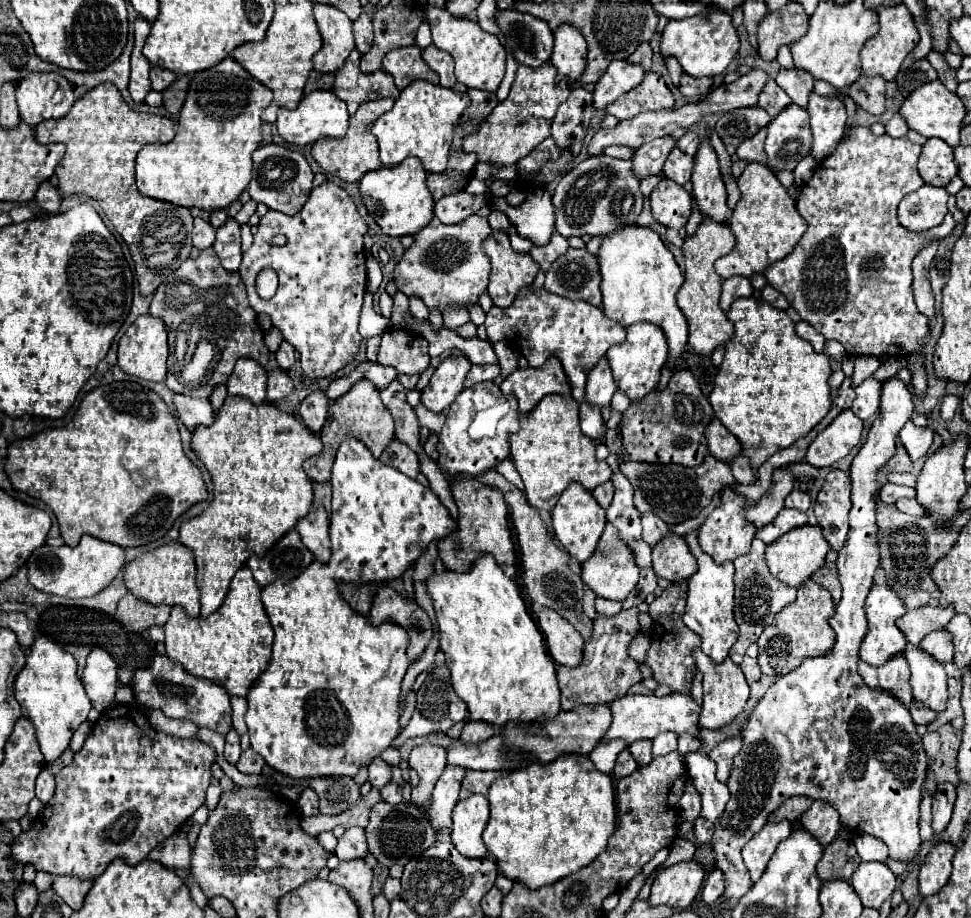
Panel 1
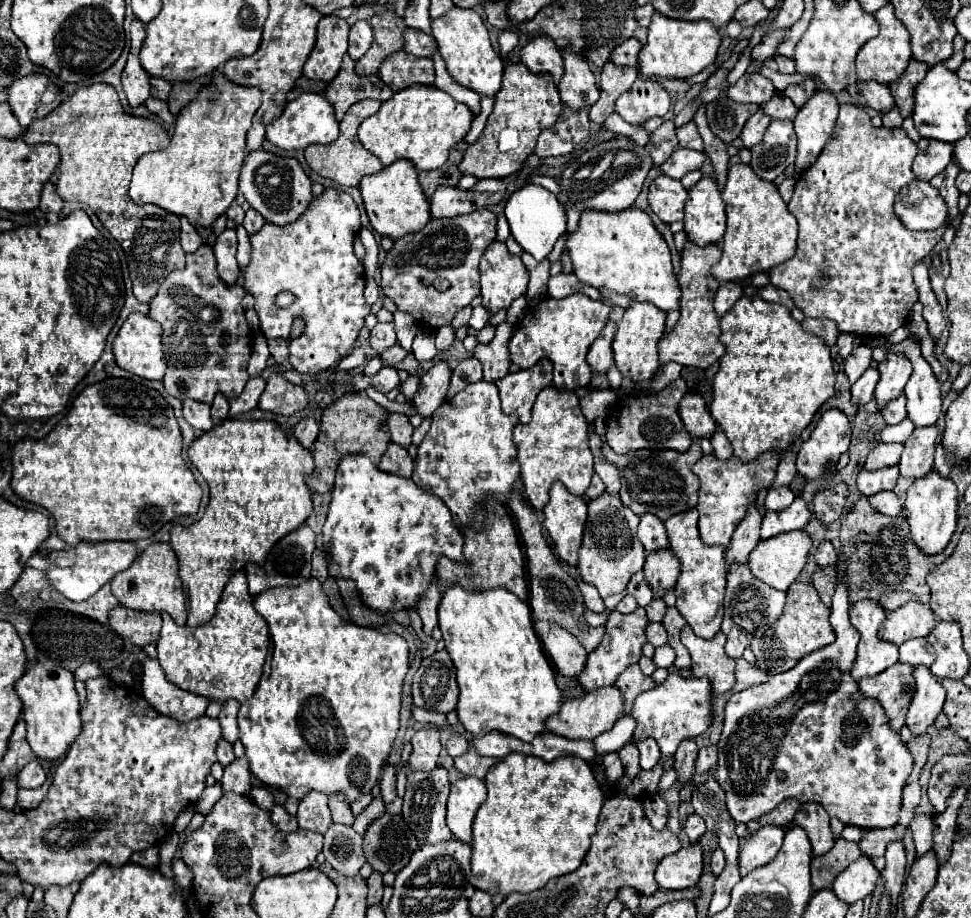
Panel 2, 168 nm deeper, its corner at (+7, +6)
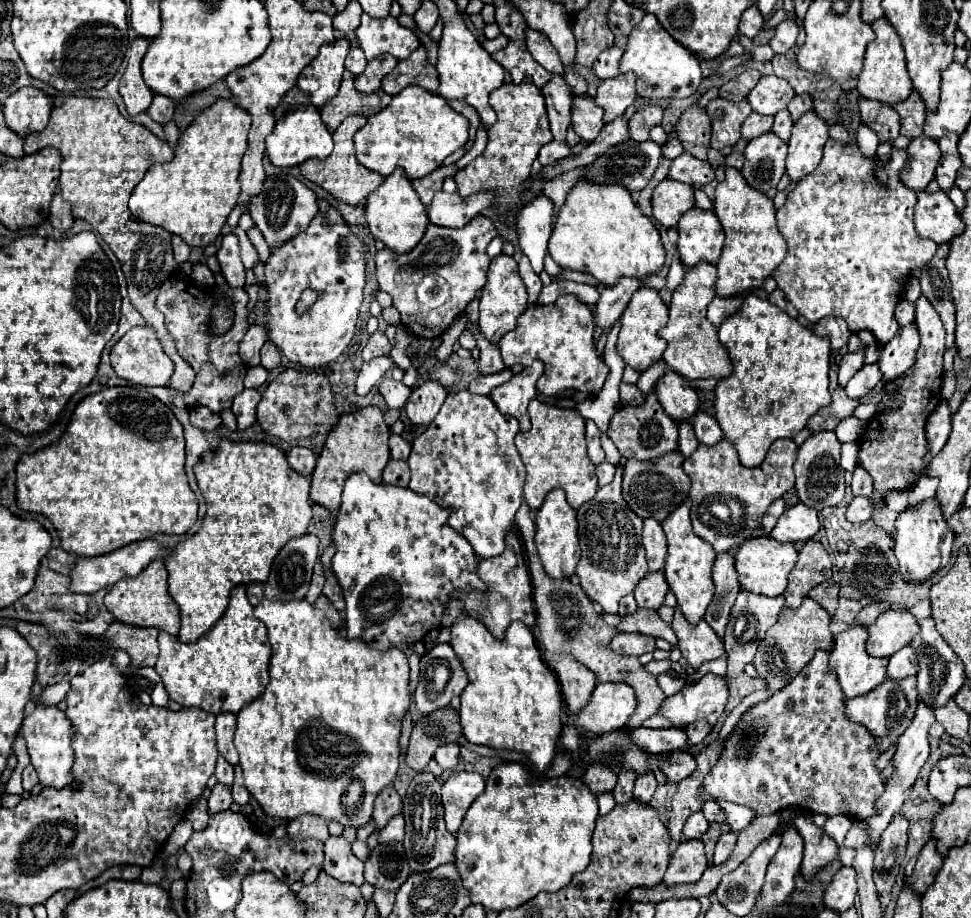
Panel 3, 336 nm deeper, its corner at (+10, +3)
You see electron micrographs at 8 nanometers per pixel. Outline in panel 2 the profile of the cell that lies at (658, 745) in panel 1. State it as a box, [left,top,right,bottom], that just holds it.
[637,739,661,771]

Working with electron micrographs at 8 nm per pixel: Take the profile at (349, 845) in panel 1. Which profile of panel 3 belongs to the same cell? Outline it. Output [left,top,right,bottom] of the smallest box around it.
[324,834,364,886]

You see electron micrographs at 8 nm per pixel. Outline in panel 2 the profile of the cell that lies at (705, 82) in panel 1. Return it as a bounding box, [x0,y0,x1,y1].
[693,105,729,189]

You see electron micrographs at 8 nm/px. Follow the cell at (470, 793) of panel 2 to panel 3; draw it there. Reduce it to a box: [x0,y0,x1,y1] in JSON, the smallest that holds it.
[442,772,484,834]

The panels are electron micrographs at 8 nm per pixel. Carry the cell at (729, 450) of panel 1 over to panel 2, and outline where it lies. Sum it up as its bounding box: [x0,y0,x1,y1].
[679,393,717,437]

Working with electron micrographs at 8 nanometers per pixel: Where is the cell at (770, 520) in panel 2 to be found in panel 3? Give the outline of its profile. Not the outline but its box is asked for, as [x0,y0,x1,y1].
[770,504,818,542]

